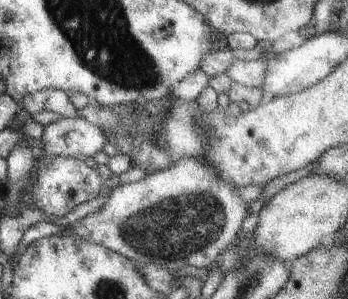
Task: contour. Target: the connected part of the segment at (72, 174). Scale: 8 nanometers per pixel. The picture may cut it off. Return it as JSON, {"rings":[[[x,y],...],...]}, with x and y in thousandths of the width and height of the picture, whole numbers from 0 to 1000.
{"rings":[[[129,515],[109,535],[109,585],[92,615],[92,682],[124,712],[126,732],[178,726],[221,682],[273,659],[299,599],[273,565],[216,525],[144,525]]]}

